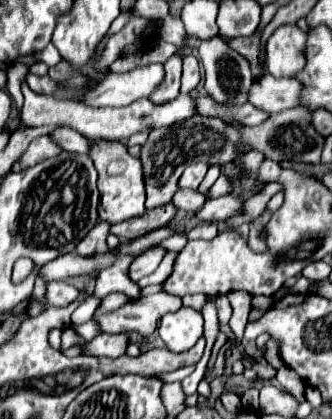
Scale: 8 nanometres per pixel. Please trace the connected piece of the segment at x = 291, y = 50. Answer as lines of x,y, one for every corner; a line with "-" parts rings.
284,24
284,26
276,28
274,34
266,42
266,66
268,66
270,74
274,78
284,78
284,76
290,78
298,70
302,70
306,64
304,54
302,54
304,44
306,44
306,34
296,24

